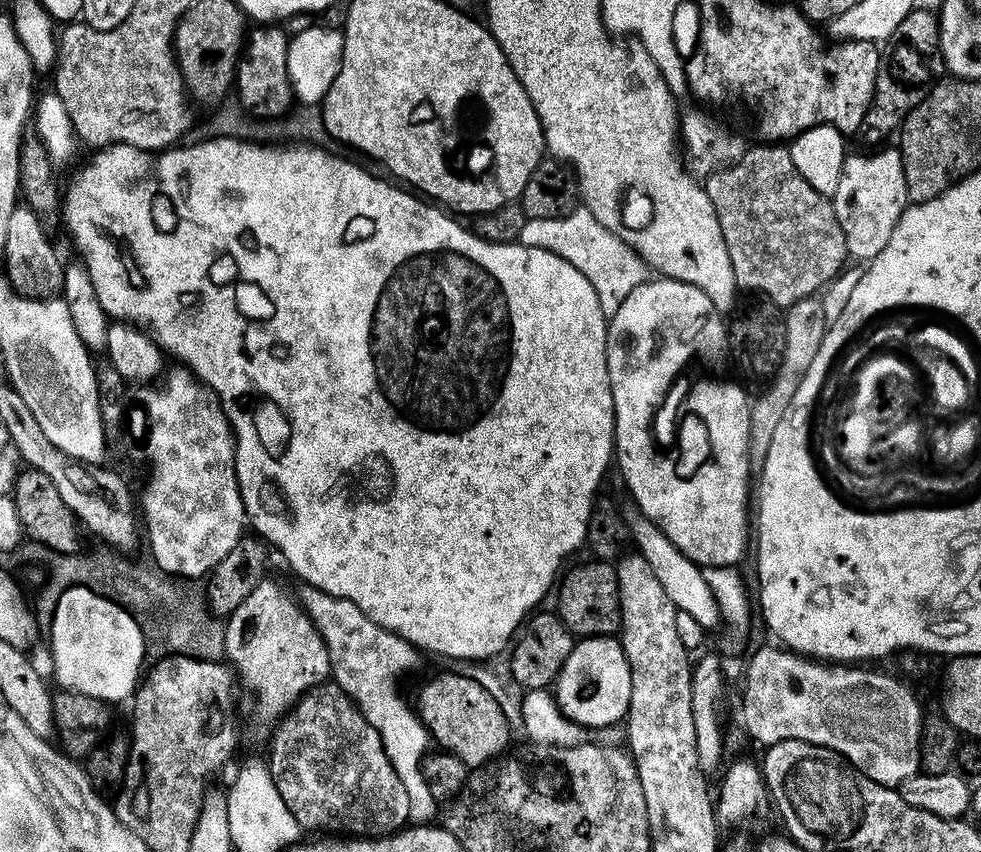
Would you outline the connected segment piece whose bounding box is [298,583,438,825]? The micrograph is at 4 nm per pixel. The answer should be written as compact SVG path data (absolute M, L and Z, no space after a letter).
M301 583L299 587L300 604L324 639L332 667L331 679L354 701L366 722L378 730L386 758L390 758L390 766L394 766L398 778L402 778L402 786L406 786L406 794L410 794L409 821L413 825L429 823L436 808L438 812L438 802L434 794L430 794L430 786L426 786L422 767L424 757L430 752L430 737L400 689L400 676L406 675L419 662L421 653L397 632L375 624L354 606L354 602L326 594L313 584Z

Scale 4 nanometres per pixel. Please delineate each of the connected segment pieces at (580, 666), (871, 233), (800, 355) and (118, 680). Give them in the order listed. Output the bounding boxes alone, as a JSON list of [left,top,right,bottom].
[[554,635,630,730],[834,146,908,262],[748,298,826,465],[50,587,144,704]]

